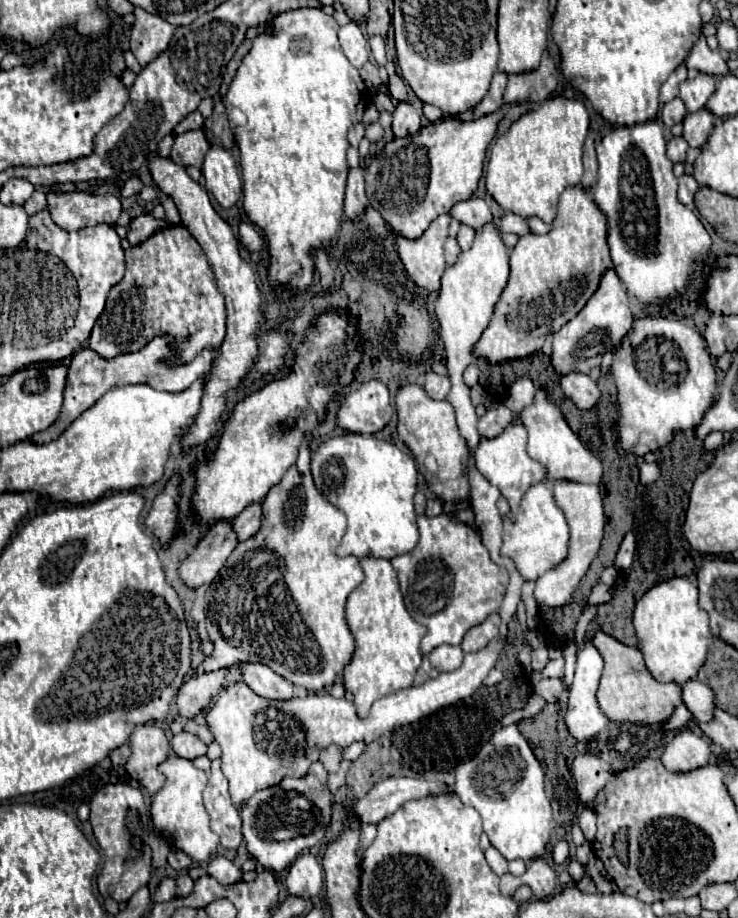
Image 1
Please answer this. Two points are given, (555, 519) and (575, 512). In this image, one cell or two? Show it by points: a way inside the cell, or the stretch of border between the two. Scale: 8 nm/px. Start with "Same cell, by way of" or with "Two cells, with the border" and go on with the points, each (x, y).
Two cells, with the border (536, 582), (547, 571), (562, 565), (563, 561), (567, 560), (569, 554), (570, 527), (565, 513), (563, 513), (563, 510), (555, 501), (551, 483)

